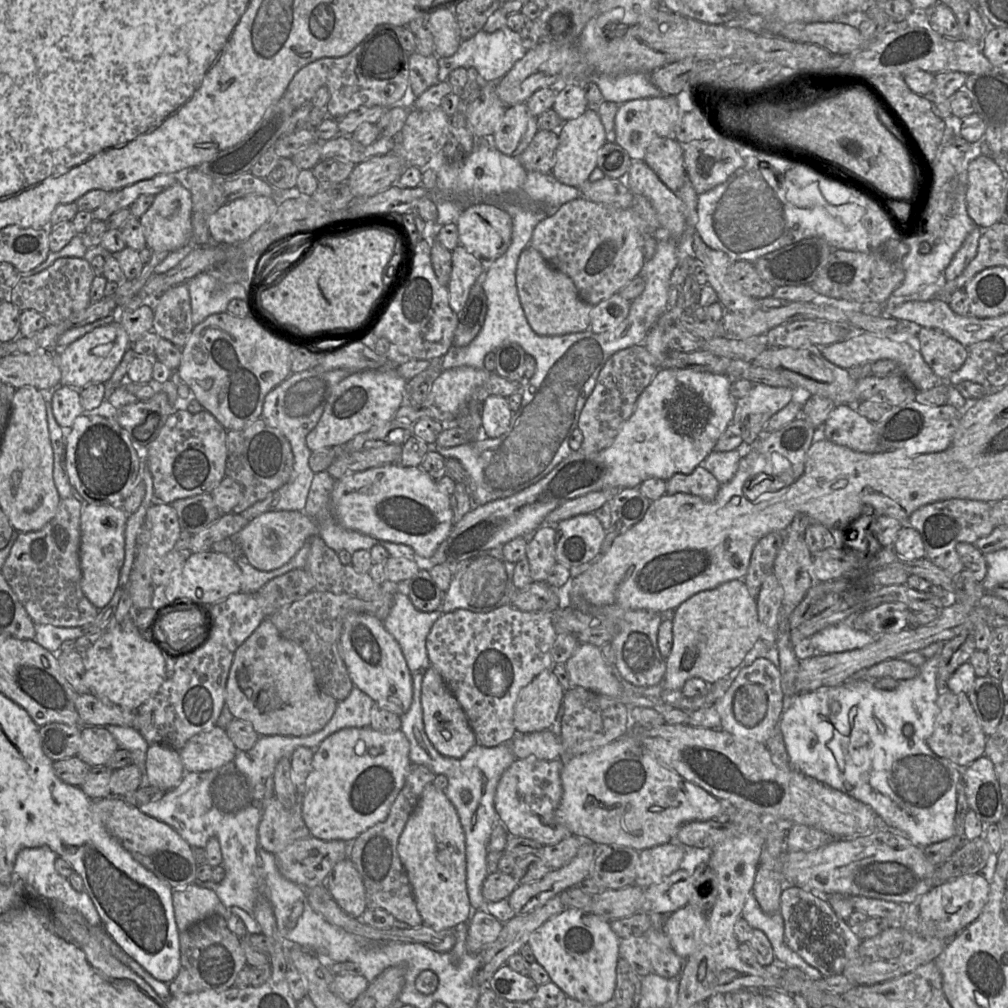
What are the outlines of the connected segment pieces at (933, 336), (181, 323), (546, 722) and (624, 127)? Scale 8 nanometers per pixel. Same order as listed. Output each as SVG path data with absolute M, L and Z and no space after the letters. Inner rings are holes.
M922 327L917 339L925 362L943 381L959 370L969 356L968 347L939 329Z
M187 284L175 285L149 303L154 311L153 331L182 350L195 326Z
M551 669L543 670L523 687L514 706L516 734L550 729L562 704L564 691Z
M662 95L660 97L642 98L628 101L619 105L615 116L615 143L621 146L632 160L644 161L646 150L656 137L673 136L676 125L684 113L684 102L678 101L676 95Z

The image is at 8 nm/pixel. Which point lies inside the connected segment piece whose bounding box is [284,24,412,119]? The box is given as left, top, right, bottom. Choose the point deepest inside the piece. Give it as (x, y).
(376, 72)

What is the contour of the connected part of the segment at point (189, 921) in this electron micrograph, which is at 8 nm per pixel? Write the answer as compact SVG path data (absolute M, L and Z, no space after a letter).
M201 885L174 889L172 902L179 932L211 915L219 915L226 919L231 914L213 890Z

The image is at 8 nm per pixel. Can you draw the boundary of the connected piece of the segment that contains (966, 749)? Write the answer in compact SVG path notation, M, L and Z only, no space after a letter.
M941 690L937 706L938 715L933 732L927 739L927 745L939 757L949 760L958 767L966 768L984 755L987 736L982 730L967 694Z

